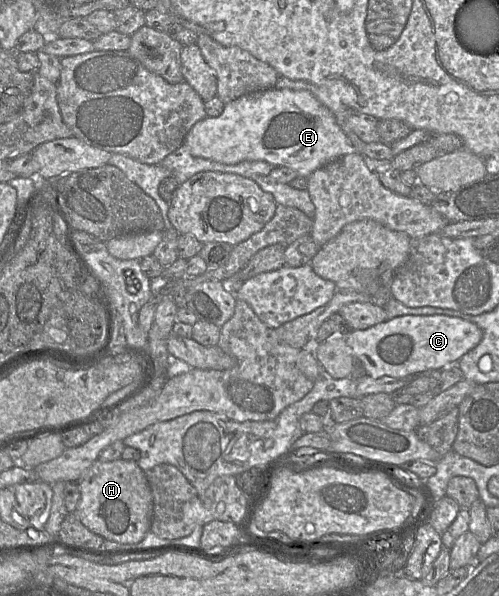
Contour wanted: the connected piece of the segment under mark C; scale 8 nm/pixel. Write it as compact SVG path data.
M404 315L343 335L368 376L403 378L427 370L459 367L457 361L480 343L483 333L476 324L457 317Z

